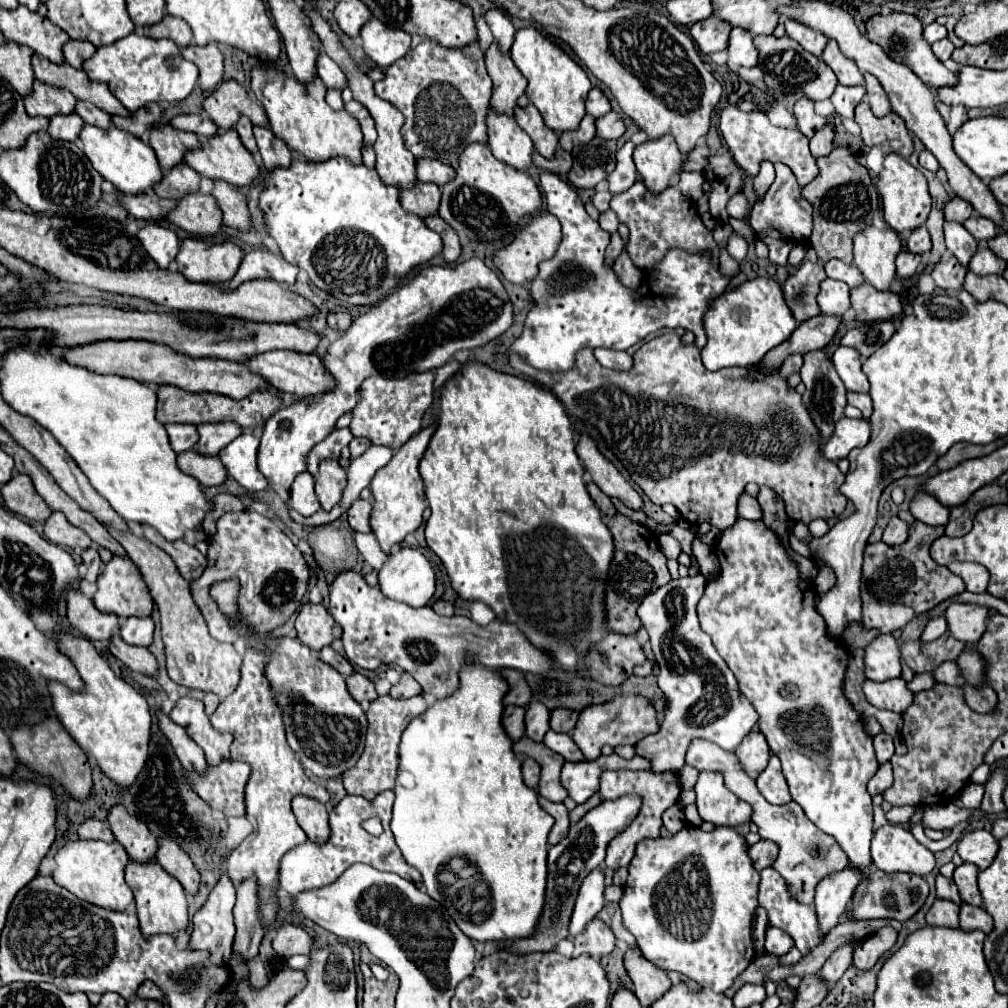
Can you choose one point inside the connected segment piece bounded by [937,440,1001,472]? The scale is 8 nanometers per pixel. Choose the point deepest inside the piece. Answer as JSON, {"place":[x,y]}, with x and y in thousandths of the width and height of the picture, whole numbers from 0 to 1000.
{"place":[949,449]}

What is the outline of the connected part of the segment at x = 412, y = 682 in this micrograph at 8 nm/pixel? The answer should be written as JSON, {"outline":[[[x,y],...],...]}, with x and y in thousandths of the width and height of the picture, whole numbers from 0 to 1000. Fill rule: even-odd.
{"outline":[[[398,669],[398,675],[394,679],[388,681],[388,687],[386,687],[390,692],[410,692],[410,690],[416,690],[420,688],[418,681],[414,679],[414,675],[408,671],[408,669]]]}

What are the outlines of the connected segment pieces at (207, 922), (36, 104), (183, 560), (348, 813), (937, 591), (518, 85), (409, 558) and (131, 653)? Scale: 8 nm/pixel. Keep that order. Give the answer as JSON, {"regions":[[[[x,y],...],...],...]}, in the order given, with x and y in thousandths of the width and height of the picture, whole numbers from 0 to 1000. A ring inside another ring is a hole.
{"regions":[[[[221,865],[213,881],[209,883],[205,895],[195,903],[191,909],[191,925],[189,925],[189,937],[195,942],[207,942],[213,956],[221,958],[227,952],[229,938],[233,933],[233,917],[231,917],[231,899],[233,899],[233,879],[229,871]]],[[[35,79],[33,91],[27,93],[23,101],[25,101],[27,113],[51,117],[53,113],[70,113],[76,99],[68,89]]],[[[142,522],[142,526],[144,526],[144,534],[148,538],[158,542],[160,546],[164,546],[172,554],[172,558],[178,563],[178,569],[184,575],[191,577],[193,573],[197,573],[199,565],[203,565],[205,554],[193,542],[188,542],[182,536],[180,538],[164,538],[164,534],[160,534],[160,530],[156,530],[156,526],[152,526],[150,522]]],[[[390,786],[376,788],[370,796],[358,792],[358,790],[342,790],[328,806],[326,806],[326,819],[328,819],[328,829],[322,837],[313,837],[309,833],[293,839],[279,851],[277,859],[277,873],[275,873],[275,883],[283,883],[287,887],[297,887],[299,883],[313,883],[318,879],[330,877],[346,859],[360,855],[366,857],[374,863],[382,865],[392,865],[402,873],[416,875],[418,867],[406,859],[398,847],[398,843],[392,837],[390,825],[386,821],[388,815],[388,802],[390,802]],[[374,808],[380,813],[380,827],[378,829],[368,829],[358,821],[358,815],[362,812],[368,812]]],[[[906,518],[902,526],[900,538],[892,542],[878,542],[878,538],[860,540],[858,558],[856,558],[856,575],[862,579],[862,585],[870,589],[878,597],[894,597],[908,605],[908,609],[916,609],[936,595],[957,587],[957,577],[941,567],[941,563],[932,562],[924,552],[924,538],[936,532],[936,522],[920,522],[916,518]]],[[[493,40],[483,48],[481,52],[481,63],[483,71],[489,79],[489,95],[487,95],[487,105],[493,111],[509,113],[509,107],[513,105],[513,97],[521,91],[523,79],[517,77],[515,67],[509,63],[507,54],[499,54]]],[[[396,544],[376,565],[376,581],[390,595],[422,601],[432,589],[432,567],[418,546]]],[[[112,625],[110,633],[108,633],[108,647],[134,667],[140,667],[146,671],[152,671],[156,667],[154,651],[146,643],[136,643],[136,641],[124,639],[116,625]]]]}

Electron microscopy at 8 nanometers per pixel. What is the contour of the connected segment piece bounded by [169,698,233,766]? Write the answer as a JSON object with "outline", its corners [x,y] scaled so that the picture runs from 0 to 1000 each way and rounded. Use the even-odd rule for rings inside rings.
{"outline":[[[178,692],[168,712],[186,724],[188,732],[203,746],[203,754],[207,760],[217,760],[223,752],[227,752],[227,740],[231,736],[231,728],[217,726],[209,720],[207,710],[201,706],[199,694]]]}

